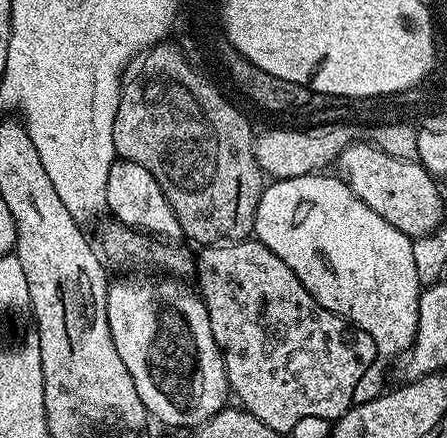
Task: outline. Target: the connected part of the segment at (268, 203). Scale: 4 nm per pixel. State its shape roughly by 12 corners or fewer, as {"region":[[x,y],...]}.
{"region":[[340,176],[270,180],[253,233],[315,303],[408,354],[414,238]]}

